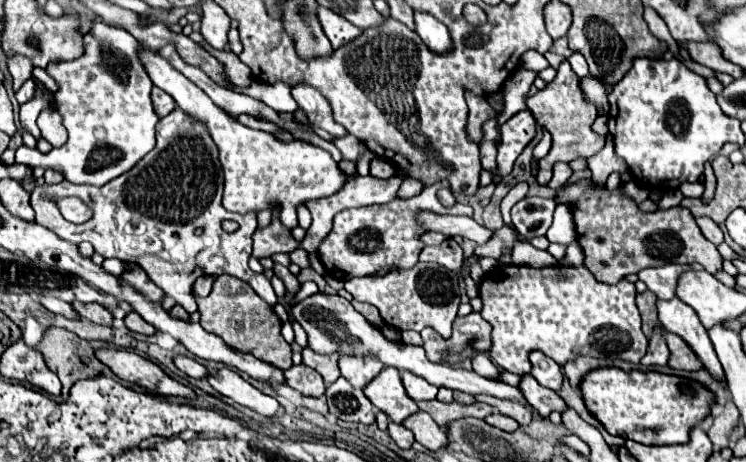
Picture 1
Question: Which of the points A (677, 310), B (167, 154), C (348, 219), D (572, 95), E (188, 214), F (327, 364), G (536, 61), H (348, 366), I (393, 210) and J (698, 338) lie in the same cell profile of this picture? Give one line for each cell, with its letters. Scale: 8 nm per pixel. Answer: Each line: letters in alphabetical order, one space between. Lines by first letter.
A J
B E
C I
D
F
G
H

